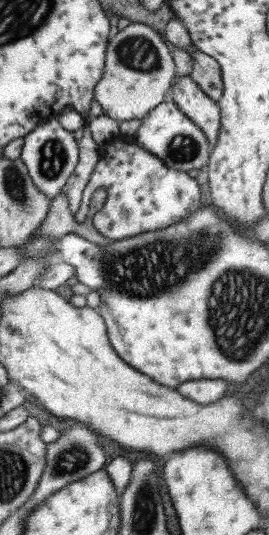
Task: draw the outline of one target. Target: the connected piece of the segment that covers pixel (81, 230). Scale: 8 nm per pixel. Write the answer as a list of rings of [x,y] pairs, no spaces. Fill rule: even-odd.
[[[60,192],[51,198],[46,218],[42,221],[42,225],[38,227],[34,236],[48,236],[60,239],[68,232],[74,232],[74,234],[78,234],[78,236],[94,242],[100,247],[108,243],[108,240],[104,236],[100,236],[94,227],[90,228],[90,224],[81,224],[74,220],[68,209],[68,198]]]

